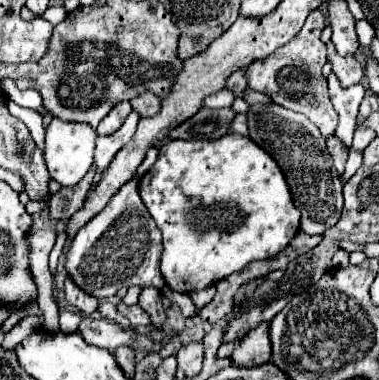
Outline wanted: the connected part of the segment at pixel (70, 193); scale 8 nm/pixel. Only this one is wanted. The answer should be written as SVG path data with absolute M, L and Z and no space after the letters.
M86 174L86 178L72 188L62 188L58 194L52 194L48 216L50 220L70 220L82 206L88 196L92 174Z

